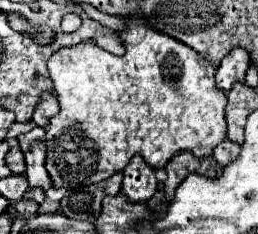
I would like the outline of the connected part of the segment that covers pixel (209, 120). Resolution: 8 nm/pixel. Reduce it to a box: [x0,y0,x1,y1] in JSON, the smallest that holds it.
[47,17,227,189]

